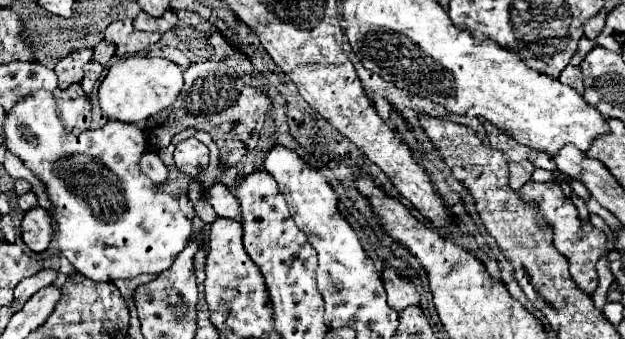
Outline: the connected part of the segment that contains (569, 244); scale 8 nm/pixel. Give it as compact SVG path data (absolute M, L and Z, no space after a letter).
M528 182L520 192L518 192L526 202L538 202L540 212L544 214L544 220L554 228L554 246L560 254L564 254L570 262L570 274L576 280L576 284L586 292L592 294L598 286L598 274L596 274L596 262L600 256L608 254L606 248L606 236L602 230L594 228L590 222L582 222L578 218L578 210L570 198L564 196L562 188L558 182Z

